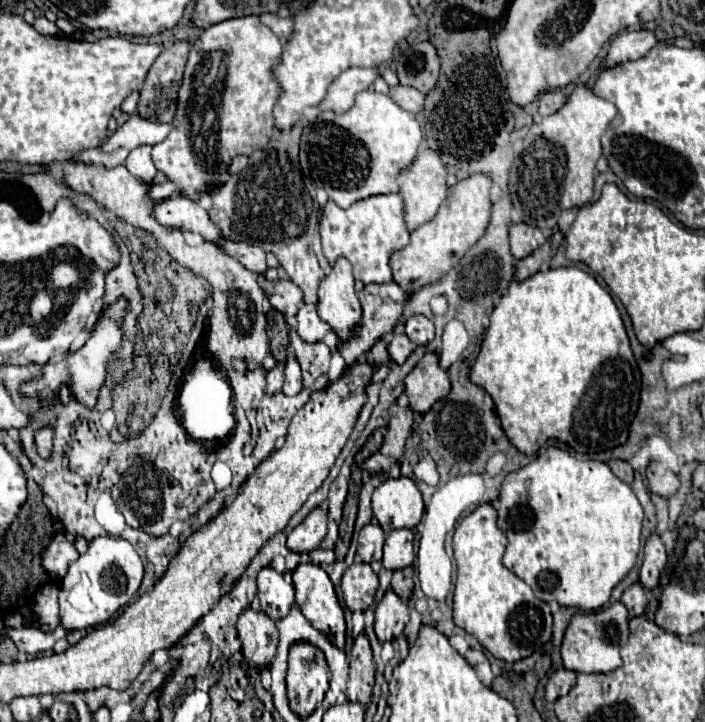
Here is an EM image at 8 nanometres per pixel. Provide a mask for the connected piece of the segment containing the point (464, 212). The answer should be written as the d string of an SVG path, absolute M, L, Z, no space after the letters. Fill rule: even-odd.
M483 174L469 176L459 180L449 188L447 198L439 206L439 212L433 220L421 224L411 232L411 240L401 250L391 254L391 270L393 280L407 292L413 294L423 286L439 282L463 256L465 252L483 236L491 218L491 202L489 202L491 178Z

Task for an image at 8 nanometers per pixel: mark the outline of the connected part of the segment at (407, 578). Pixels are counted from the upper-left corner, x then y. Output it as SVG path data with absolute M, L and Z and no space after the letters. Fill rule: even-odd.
M403 568L403 570L395 570L393 578L391 578L391 590L403 600L407 602L413 590L413 568Z

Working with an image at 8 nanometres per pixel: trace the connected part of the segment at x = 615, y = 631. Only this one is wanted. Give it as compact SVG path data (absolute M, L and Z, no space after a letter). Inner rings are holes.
M613 602L609 608L587 612L587 614L575 614L569 620L569 626L563 636L561 644L561 658L563 666L573 672L611 672L619 668L621 664L621 648L627 644L629 638L629 618L627 608L623 602Z

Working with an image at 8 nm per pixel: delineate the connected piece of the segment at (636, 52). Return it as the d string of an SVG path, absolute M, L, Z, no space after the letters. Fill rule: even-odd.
M647 30L621 32L611 42L609 52L607 52L605 60L603 60L603 66L605 68L613 68L617 64L623 64L623 62L629 62L629 60L637 60L637 58L645 56L655 44L657 44L655 34L651 34Z

